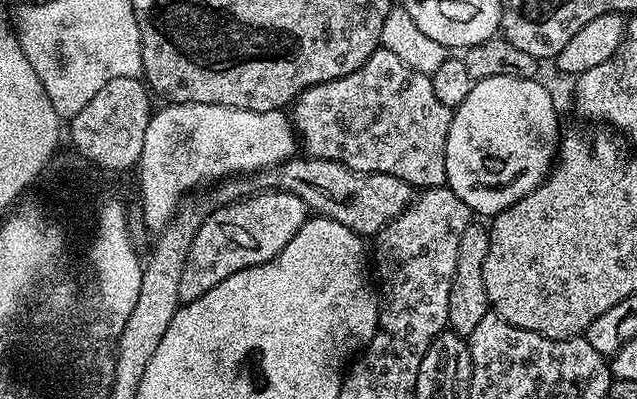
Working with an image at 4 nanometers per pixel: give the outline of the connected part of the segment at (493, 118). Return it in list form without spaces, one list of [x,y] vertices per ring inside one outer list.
[[[484,78],[475,80],[468,98],[453,109],[454,120],[448,130],[446,151],[446,184],[469,206],[471,213],[478,212],[482,218],[493,218],[527,196],[550,175],[552,161],[556,156],[556,145],[560,140],[558,112],[550,92],[541,84],[541,79]]]

